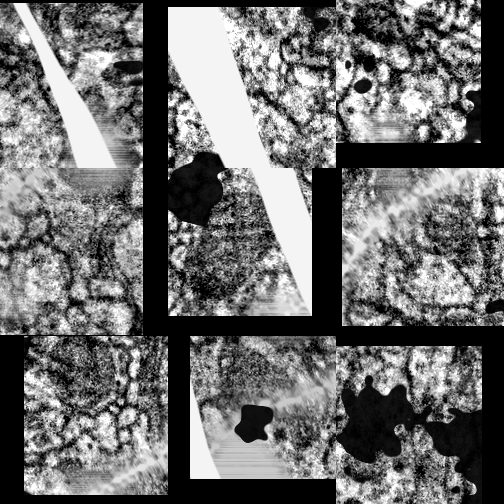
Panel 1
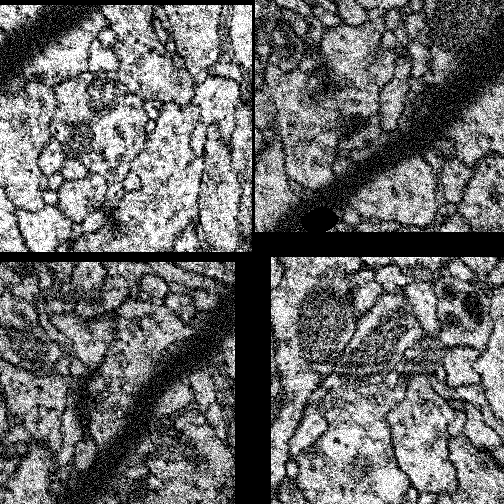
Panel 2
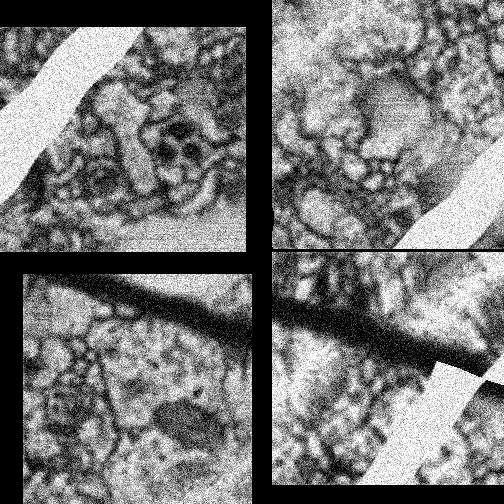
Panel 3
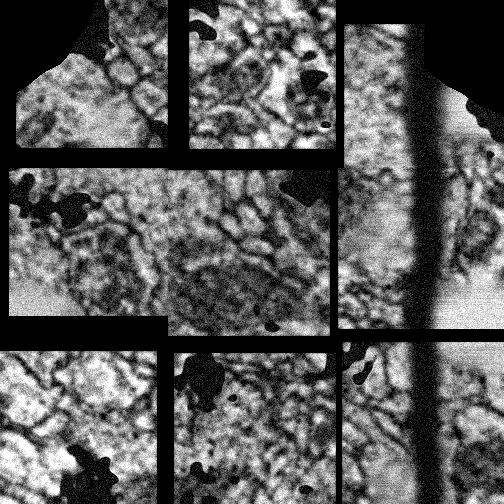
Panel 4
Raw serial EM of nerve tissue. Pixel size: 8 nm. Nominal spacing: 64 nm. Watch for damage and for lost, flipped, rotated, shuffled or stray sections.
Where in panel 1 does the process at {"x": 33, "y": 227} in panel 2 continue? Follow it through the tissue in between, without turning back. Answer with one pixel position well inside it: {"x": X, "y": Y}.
{"x": 298, "y": 104}

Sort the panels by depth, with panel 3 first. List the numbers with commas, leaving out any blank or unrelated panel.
3, 2, 4, 1

